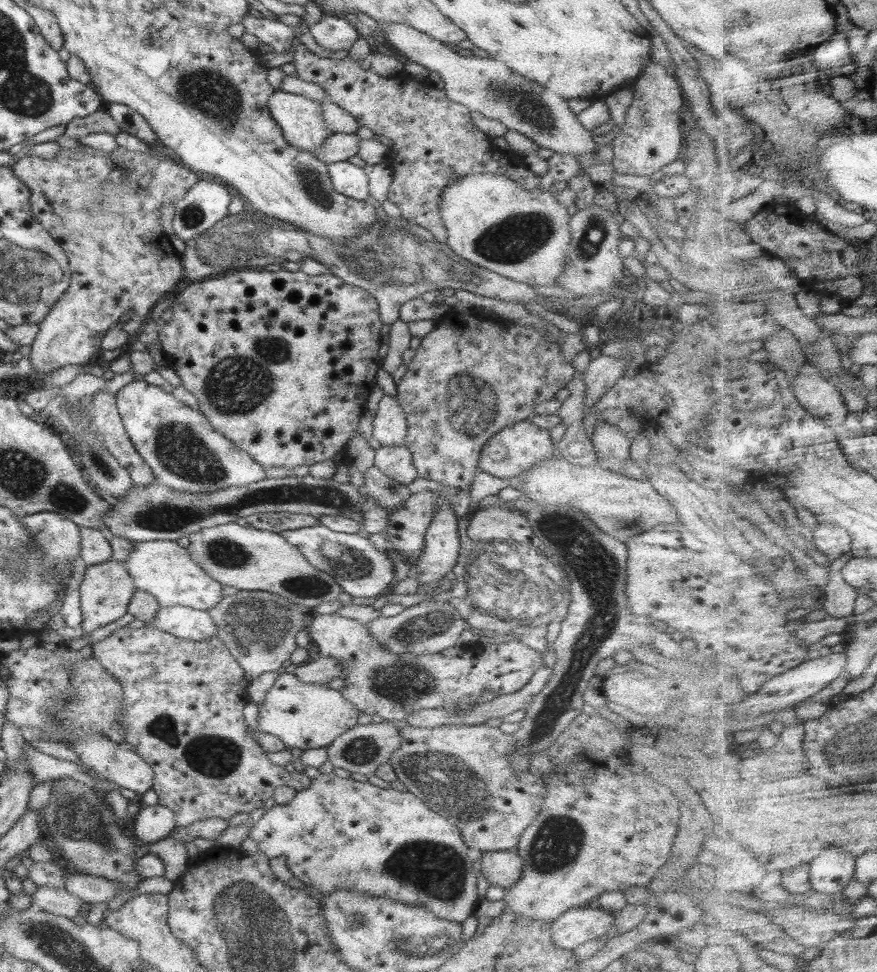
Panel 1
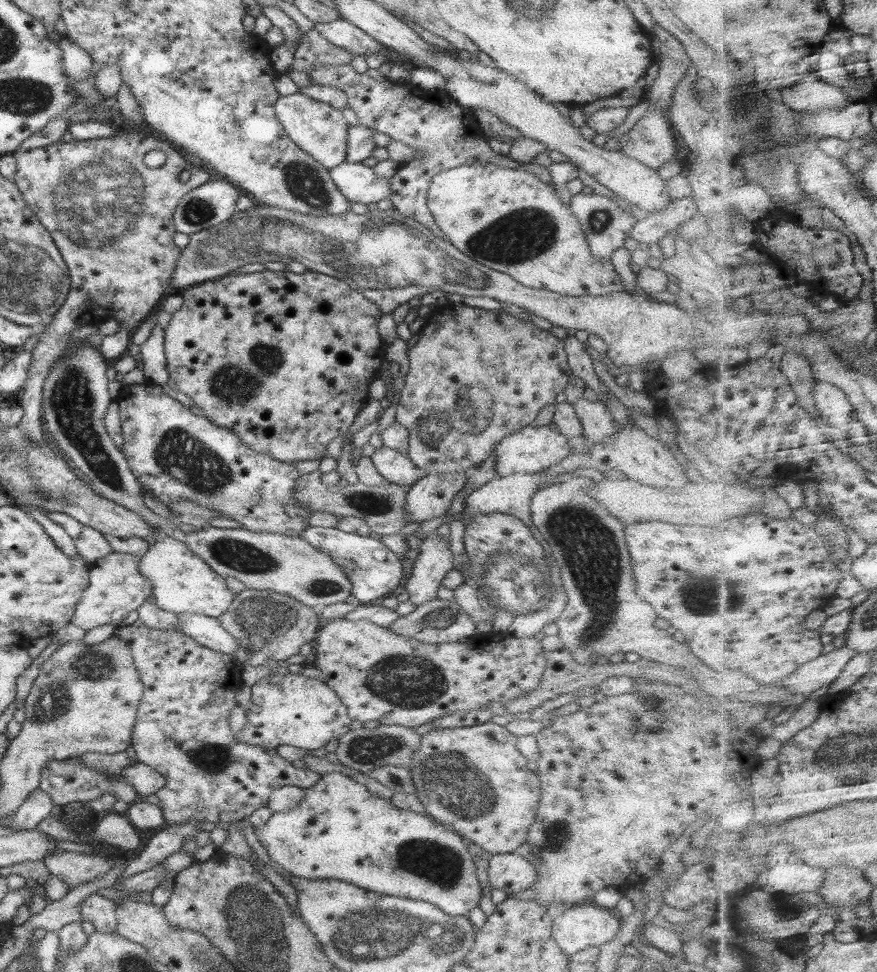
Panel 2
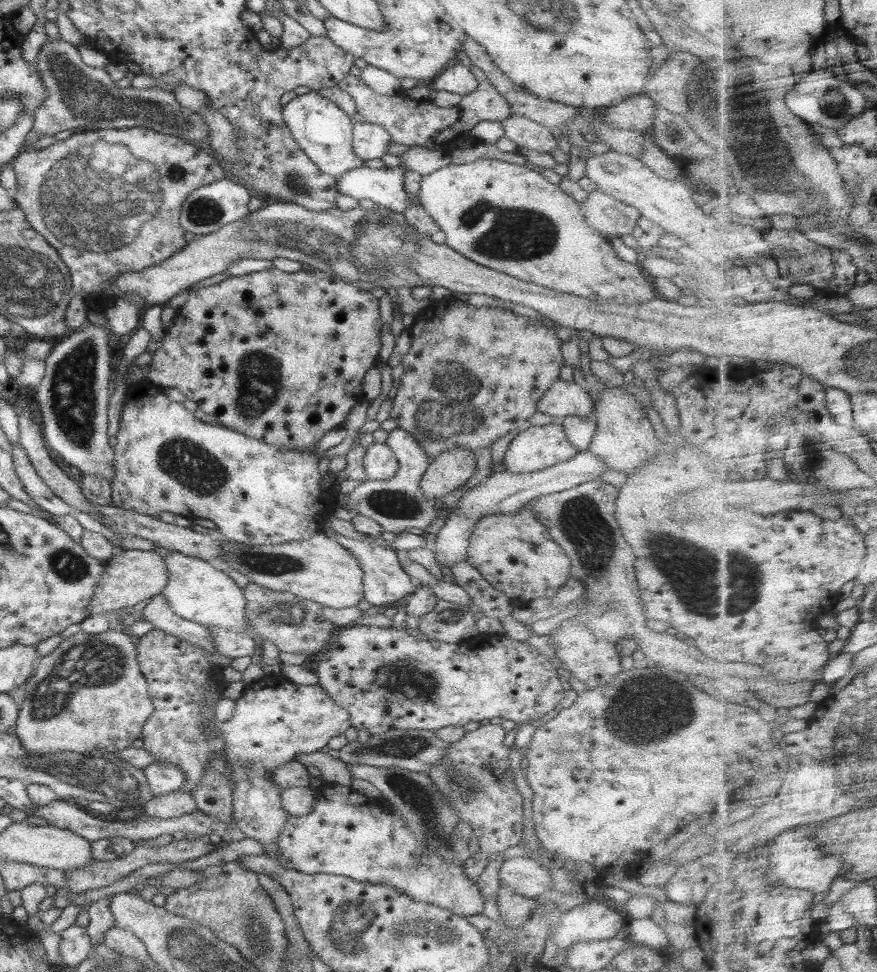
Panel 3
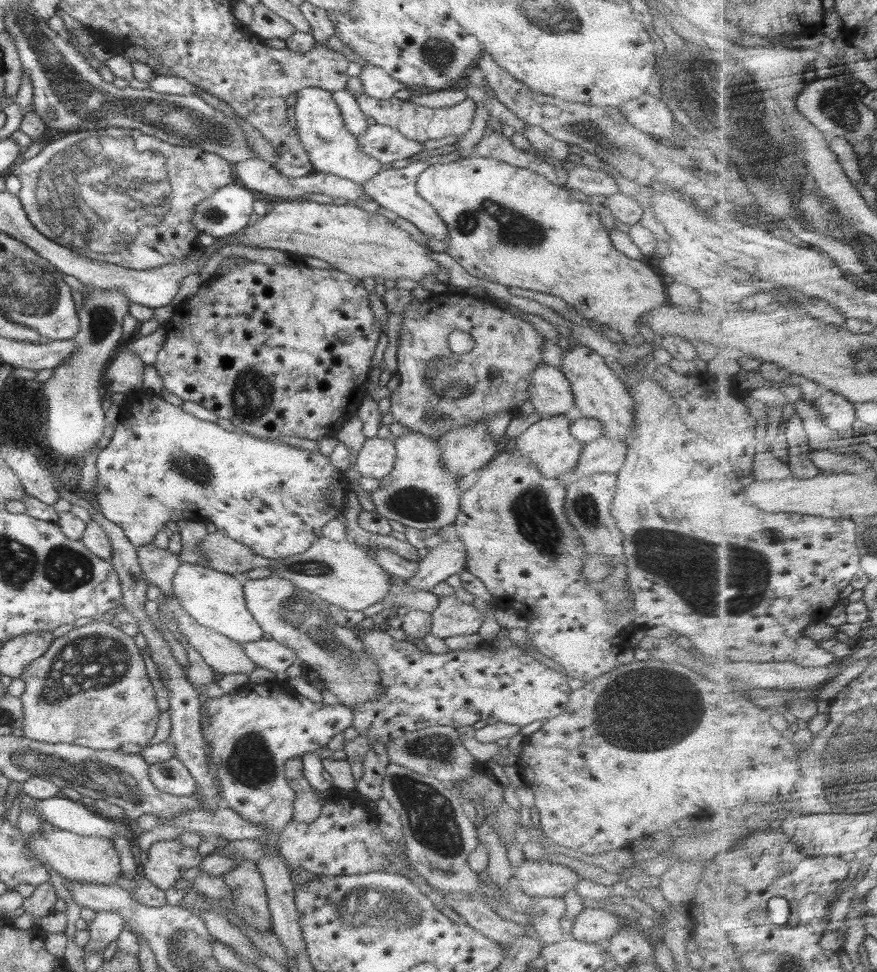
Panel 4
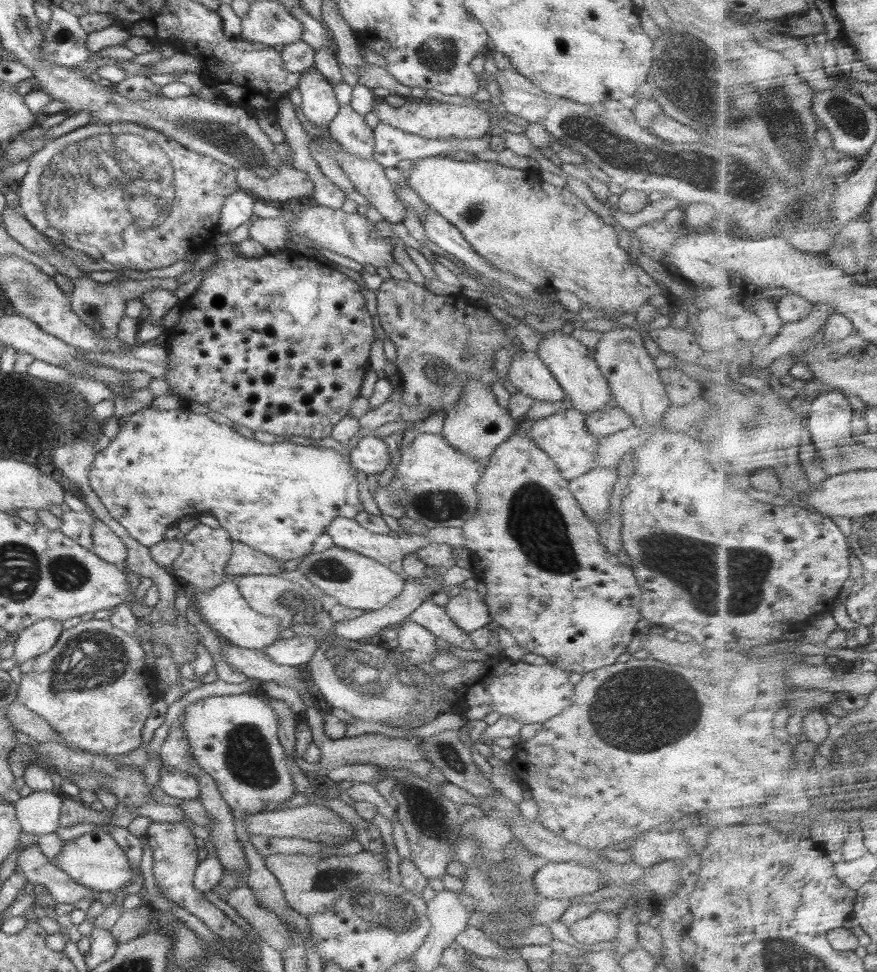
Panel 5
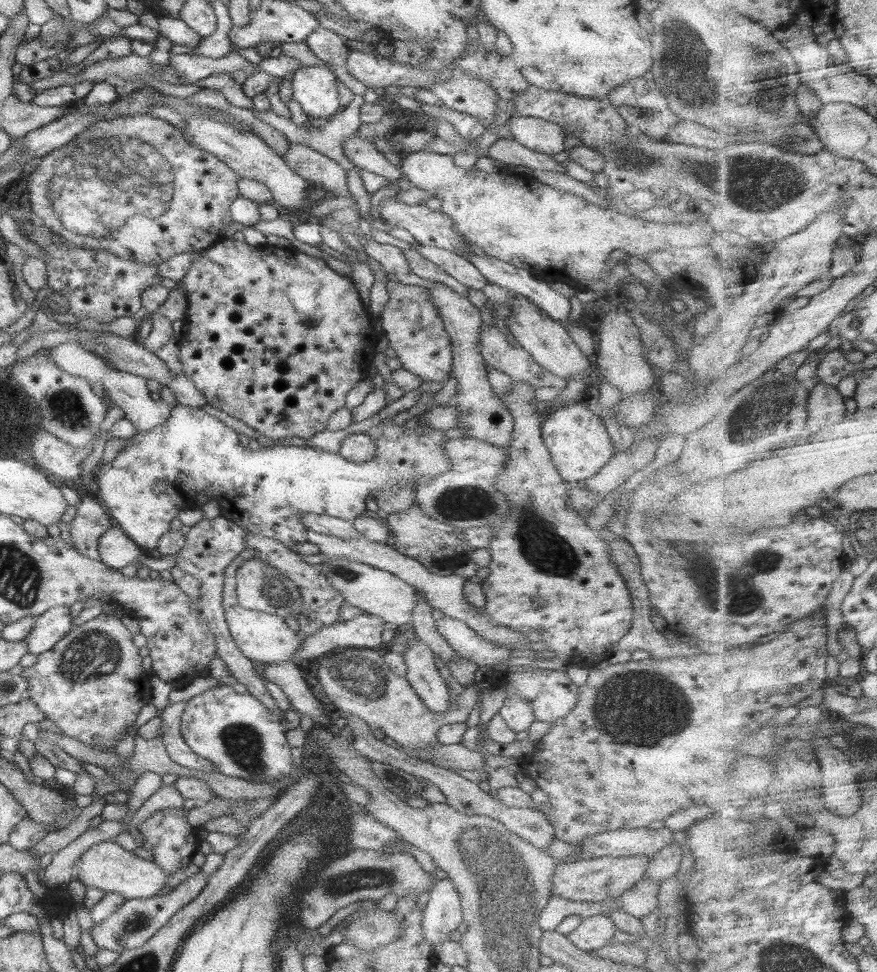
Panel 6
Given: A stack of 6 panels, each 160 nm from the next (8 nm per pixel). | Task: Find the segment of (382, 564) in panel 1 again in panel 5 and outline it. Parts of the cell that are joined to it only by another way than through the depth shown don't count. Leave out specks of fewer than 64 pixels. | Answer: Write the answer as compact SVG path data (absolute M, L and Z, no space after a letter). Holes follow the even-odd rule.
M428 598L424 600L412 615L413 622L429 630L435 637L438 636L449 642L450 645L462 650L475 649L469 633L458 628L445 611L446 608L437 606Z

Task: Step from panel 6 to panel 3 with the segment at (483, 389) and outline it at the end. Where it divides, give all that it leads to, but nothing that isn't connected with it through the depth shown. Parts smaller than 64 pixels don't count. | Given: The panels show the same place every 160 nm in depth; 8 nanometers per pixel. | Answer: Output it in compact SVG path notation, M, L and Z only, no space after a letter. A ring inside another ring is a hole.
M453 446L434 457L420 481L420 490L426 496L426 500L439 502L446 493L466 485L470 477L477 472L477 456L478 453L470 449Z

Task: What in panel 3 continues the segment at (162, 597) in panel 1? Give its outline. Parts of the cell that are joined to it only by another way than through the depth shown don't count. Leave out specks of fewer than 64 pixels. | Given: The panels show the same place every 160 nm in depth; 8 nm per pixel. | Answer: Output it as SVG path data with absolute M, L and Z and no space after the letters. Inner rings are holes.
M175 551L162 560L167 568L168 584L161 593L168 602L168 608L176 616L202 626L222 627L238 634L251 635L258 644L263 642L260 635L247 629L246 618L244 618L246 599L243 589L238 587L227 573L214 568L205 560L184 556Z

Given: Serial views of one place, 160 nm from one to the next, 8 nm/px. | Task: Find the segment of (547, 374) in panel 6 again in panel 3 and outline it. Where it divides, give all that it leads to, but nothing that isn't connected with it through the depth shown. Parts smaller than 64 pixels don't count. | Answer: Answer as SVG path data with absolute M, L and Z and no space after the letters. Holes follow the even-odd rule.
M556 379L550 388L539 398L537 411L558 420L564 416L576 415L594 417L593 397L587 388L574 381Z

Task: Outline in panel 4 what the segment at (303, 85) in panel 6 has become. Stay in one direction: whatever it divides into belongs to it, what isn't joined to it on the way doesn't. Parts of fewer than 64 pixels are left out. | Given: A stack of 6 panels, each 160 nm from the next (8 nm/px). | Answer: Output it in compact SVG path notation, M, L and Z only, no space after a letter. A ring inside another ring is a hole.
M316 87L299 90L292 111L295 116L297 136L308 153L315 171L332 173L362 186L381 171L381 162L358 148L357 140L346 129L341 110L330 91Z

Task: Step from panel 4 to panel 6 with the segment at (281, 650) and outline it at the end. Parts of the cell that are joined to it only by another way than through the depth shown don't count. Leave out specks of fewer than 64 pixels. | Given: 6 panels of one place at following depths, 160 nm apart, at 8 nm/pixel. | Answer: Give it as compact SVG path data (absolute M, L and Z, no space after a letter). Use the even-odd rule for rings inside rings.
M369 613L350 621L340 620L330 627L317 630L314 634L303 636L301 647L292 661L298 663L304 658L327 655L338 646L378 648L382 646L380 636L386 627L388 623L384 619Z

